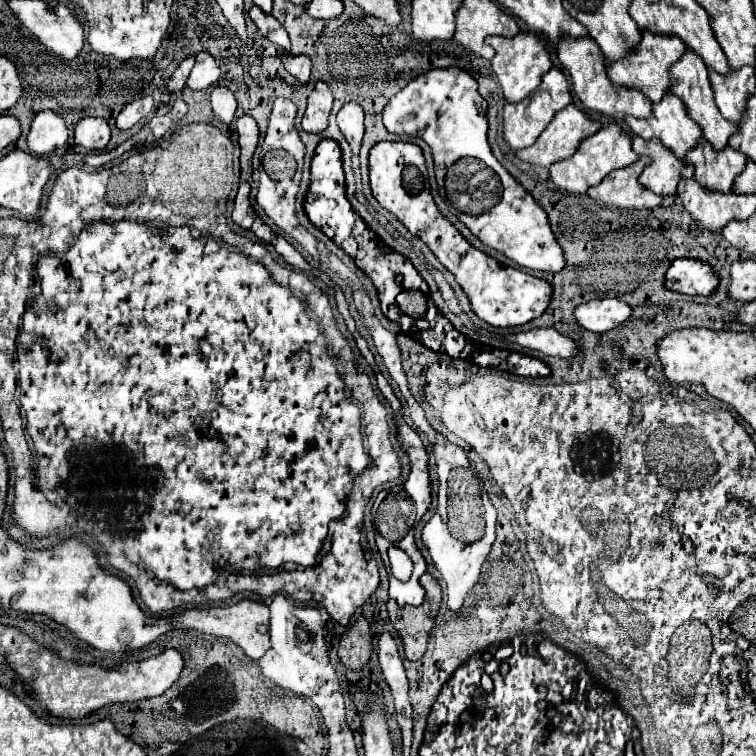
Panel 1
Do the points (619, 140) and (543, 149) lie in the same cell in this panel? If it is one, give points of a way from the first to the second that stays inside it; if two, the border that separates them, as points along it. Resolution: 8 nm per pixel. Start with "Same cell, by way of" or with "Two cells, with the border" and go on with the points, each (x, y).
Two cells, with the border (550, 168), (553, 163), (558, 163), (574, 155), (580, 149), (581, 143), (597, 133), (602, 127)

